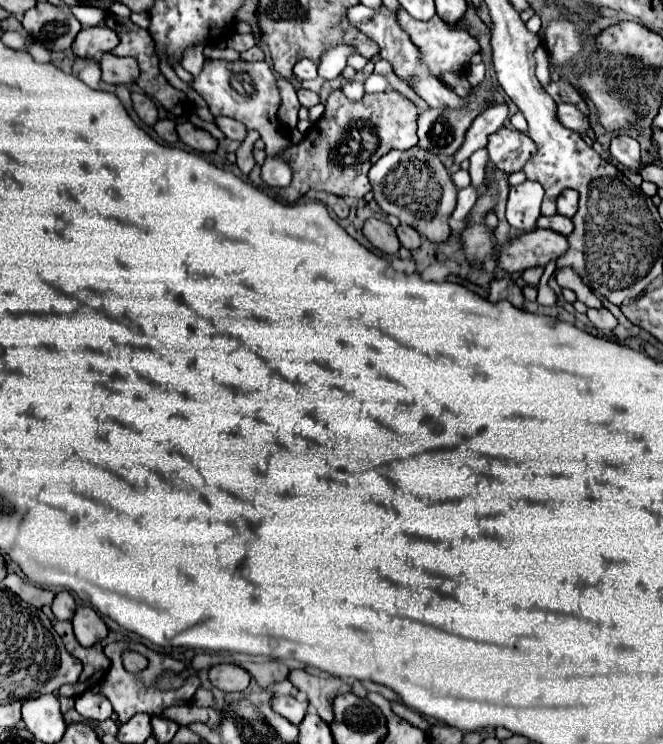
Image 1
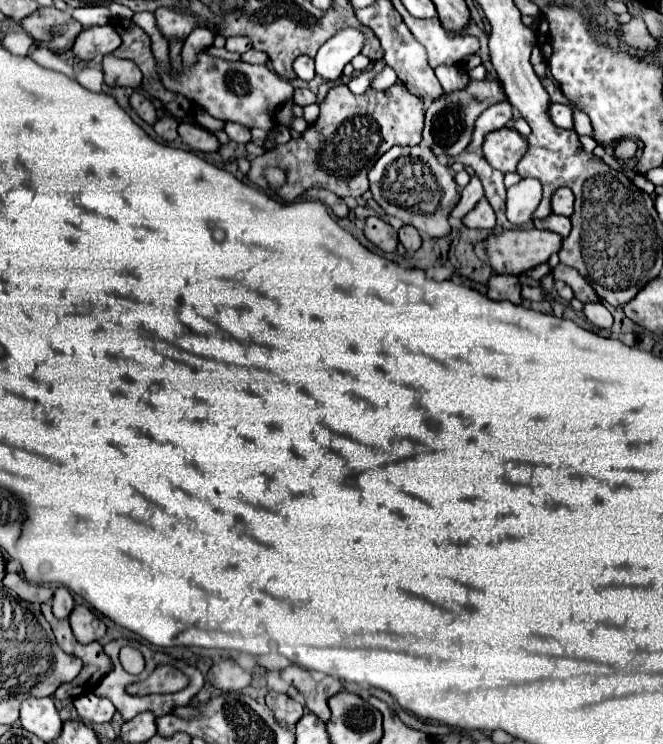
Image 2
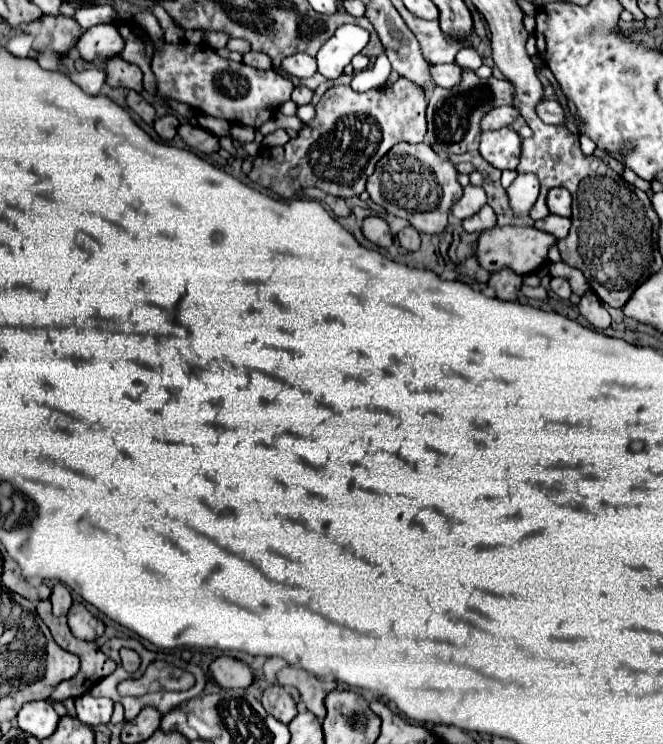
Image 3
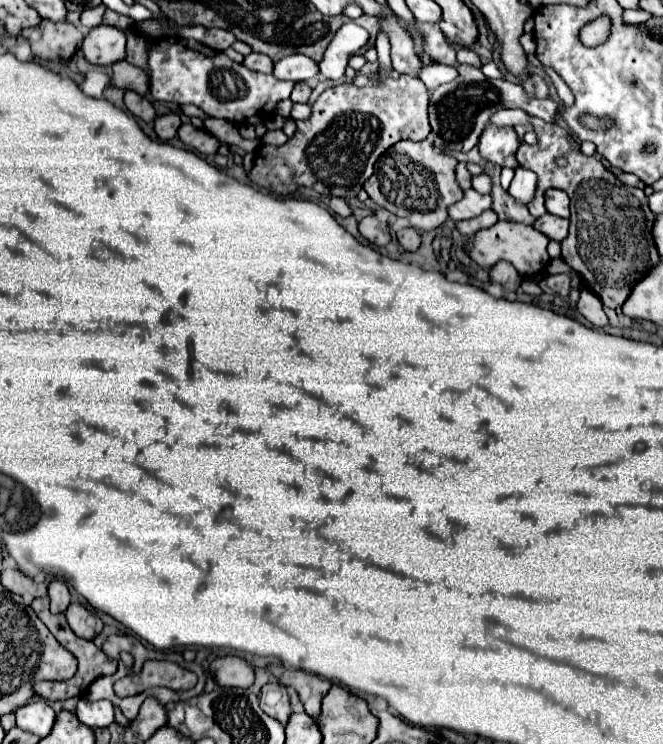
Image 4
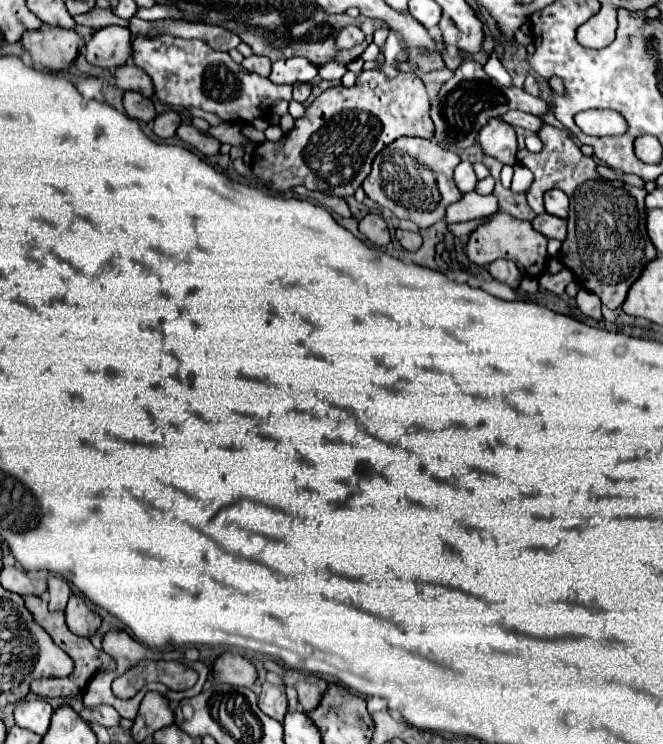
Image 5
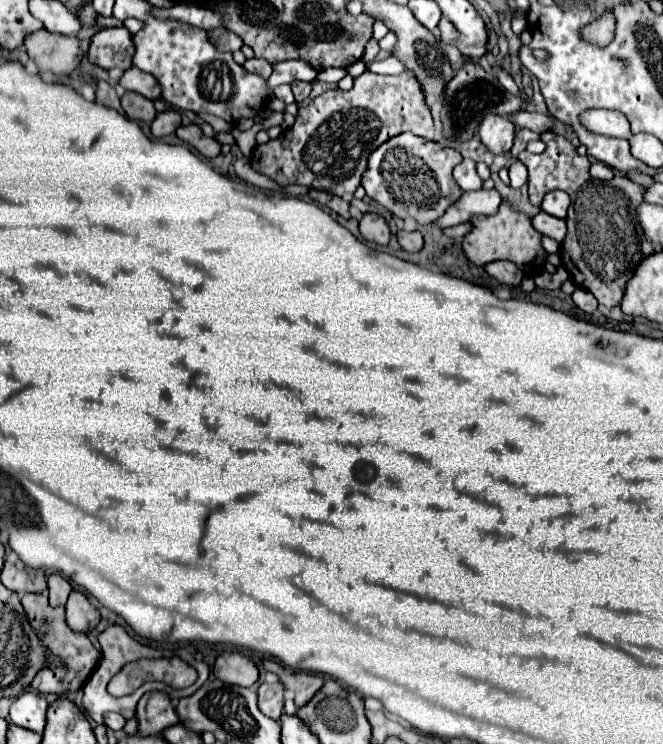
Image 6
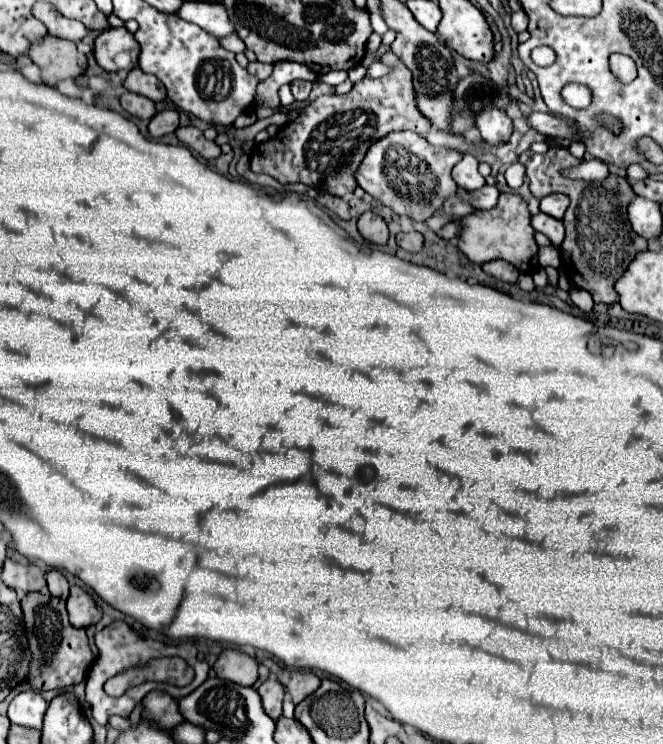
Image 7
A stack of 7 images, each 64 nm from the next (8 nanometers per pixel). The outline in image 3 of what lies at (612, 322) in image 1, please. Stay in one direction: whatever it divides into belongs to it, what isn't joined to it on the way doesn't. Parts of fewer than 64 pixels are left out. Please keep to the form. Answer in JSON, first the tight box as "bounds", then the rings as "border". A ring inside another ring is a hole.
{"bounds":[578,294,610,330],"border":[[[594,294],[592,296],[584,296],[580,300],[578,310],[594,328],[604,330],[604,328],[610,326],[610,314],[608,314],[608,310],[602,306],[602,302]]]}

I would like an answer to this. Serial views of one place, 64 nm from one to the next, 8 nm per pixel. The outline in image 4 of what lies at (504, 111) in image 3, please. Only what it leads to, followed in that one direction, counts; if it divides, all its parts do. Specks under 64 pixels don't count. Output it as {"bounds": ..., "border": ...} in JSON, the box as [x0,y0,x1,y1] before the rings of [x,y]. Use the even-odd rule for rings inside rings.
{"bounds":[490,108,530,128],"border":[[[502,108],[500,112],[496,112],[490,118],[490,124],[496,124],[496,126],[516,126],[516,124],[522,124],[526,128],[530,126],[528,114],[524,110],[510,110],[510,108]]]}

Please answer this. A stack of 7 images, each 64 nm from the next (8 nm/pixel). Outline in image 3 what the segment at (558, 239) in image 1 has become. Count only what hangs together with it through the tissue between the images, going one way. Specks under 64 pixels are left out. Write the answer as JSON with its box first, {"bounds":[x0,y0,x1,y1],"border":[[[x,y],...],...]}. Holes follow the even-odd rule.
{"bounds":[478,226,556,276],"border":[[[494,226],[480,234],[478,240],[478,262],[488,272],[500,272],[502,268],[510,268],[516,274],[524,276],[536,272],[548,262],[548,250],[556,244],[556,236],[530,228],[530,226]]]}

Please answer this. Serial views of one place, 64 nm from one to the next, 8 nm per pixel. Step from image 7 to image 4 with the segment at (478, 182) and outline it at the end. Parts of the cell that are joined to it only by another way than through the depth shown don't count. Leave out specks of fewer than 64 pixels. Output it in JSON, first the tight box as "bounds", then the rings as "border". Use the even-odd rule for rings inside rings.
{"bounds":[456,162,472,190],"border":[[[460,162],[458,168],[456,168],[456,180],[458,180],[458,184],[460,184],[462,190],[468,190],[468,188],[472,186],[472,184],[470,184],[472,174],[466,170],[466,164],[464,164],[464,162]]]}

